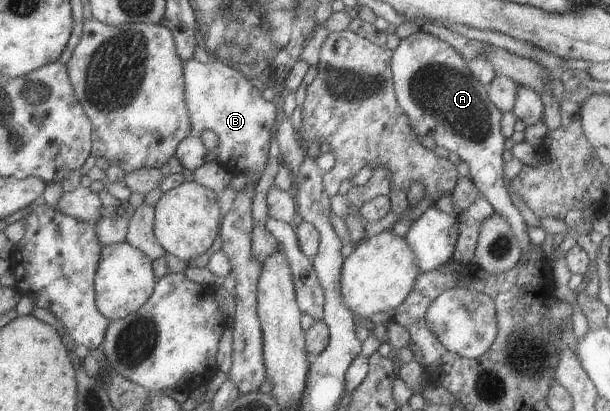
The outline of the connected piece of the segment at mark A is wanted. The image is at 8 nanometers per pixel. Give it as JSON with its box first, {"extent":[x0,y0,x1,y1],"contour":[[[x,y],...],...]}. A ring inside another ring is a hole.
{"extent":[391,31,531,260],"contour":[[[417,31],[400,38],[393,51],[391,69],[397,101],[411,129],[419,138],[431,135],[436,145],[456,153],[460,161],[468,165],[471,183],[479,190],[480,197],[485,198],[490,207],[509,222],[520,245],[521,260],[524,260],[531,239],[503,183],[501,152],[505,149],[505,138],[499,128],[502,112],[488,100],[486,87],[471,75],[465,60],[453,46],[427,32]]]}

